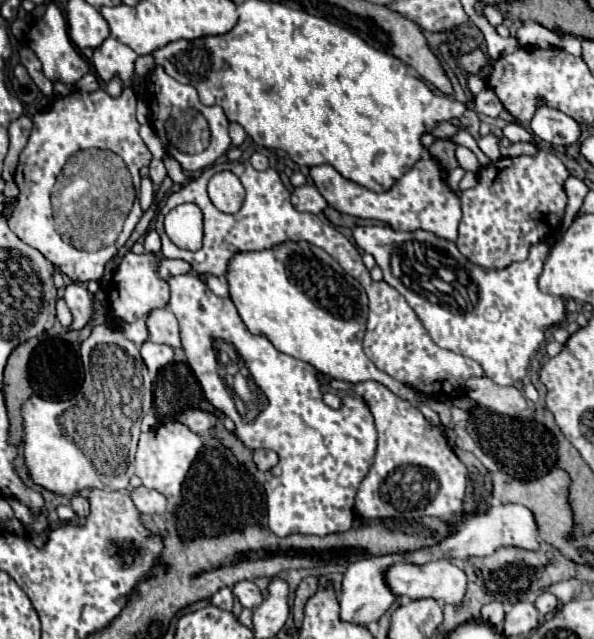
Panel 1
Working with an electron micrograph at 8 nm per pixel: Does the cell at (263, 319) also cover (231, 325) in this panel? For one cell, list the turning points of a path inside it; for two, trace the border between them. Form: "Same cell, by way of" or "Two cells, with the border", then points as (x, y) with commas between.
Two cells, with the border (230, 298), (233, 300), (243, 323), (245, 323), (247, 329), (253, 335), (266, 337), (279, 351), (300, 360)

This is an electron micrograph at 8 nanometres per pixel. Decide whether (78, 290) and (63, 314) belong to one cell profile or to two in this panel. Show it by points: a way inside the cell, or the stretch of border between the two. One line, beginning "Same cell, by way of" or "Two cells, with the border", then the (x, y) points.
Two cells, with the border (60, 295), (63, 297), (63, 299), (65, 299), (73, 315), (73, 322), (71, 323), (69, 329)

